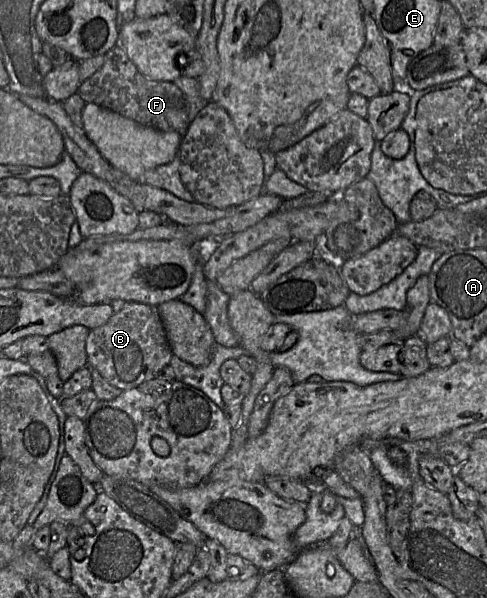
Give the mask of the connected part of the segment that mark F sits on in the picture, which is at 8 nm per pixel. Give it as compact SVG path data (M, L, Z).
M119 45L105 55L102 67L83 81L77 93L85 103L95 103L141 125L184 135L189 124L189 103L184 93L169 81L153 81L143 76Z

